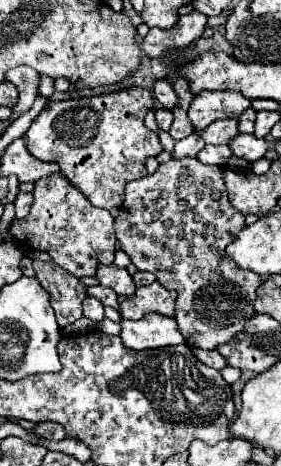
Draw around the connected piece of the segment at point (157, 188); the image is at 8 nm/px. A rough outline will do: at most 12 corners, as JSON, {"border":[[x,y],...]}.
{"border":[[172,158],[126,184],[114,228],[178,292],[188,346],[254,314],[262,278],[224,248],[244,228],[222,168]]}

